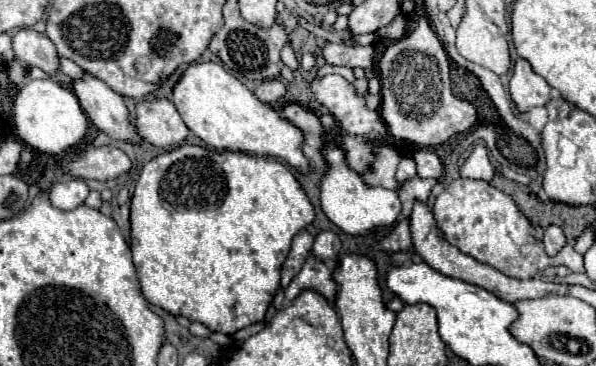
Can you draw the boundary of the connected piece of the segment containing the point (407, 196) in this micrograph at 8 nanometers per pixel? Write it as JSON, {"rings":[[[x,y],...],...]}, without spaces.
{"rings":[[[409,178],[403,182],[403,194],[401,194],[401,202],[403,202],[403,212],[401,216],[397,218],[397,222],[401,218],[407,218],[411,214],[411,208],[413,204],[419,200],[419,202],[425,202],[429,198],[429,192],[431,192],[431,186],[437,182],[433,178]]]}

